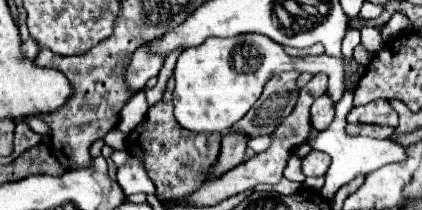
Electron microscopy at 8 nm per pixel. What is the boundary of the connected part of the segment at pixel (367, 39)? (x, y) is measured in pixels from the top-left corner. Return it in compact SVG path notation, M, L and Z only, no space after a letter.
M361 28L361 44L371 54L377 54L383 48L383 38L377 32L377 28Z

